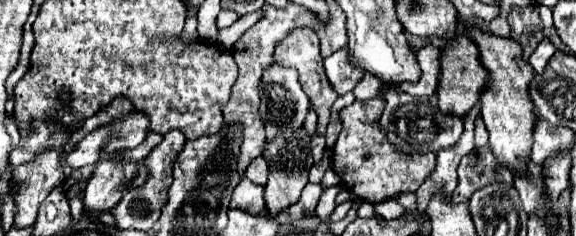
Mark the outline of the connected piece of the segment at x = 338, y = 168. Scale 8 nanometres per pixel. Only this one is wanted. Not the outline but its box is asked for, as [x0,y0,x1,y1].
[332,100,436,204]

